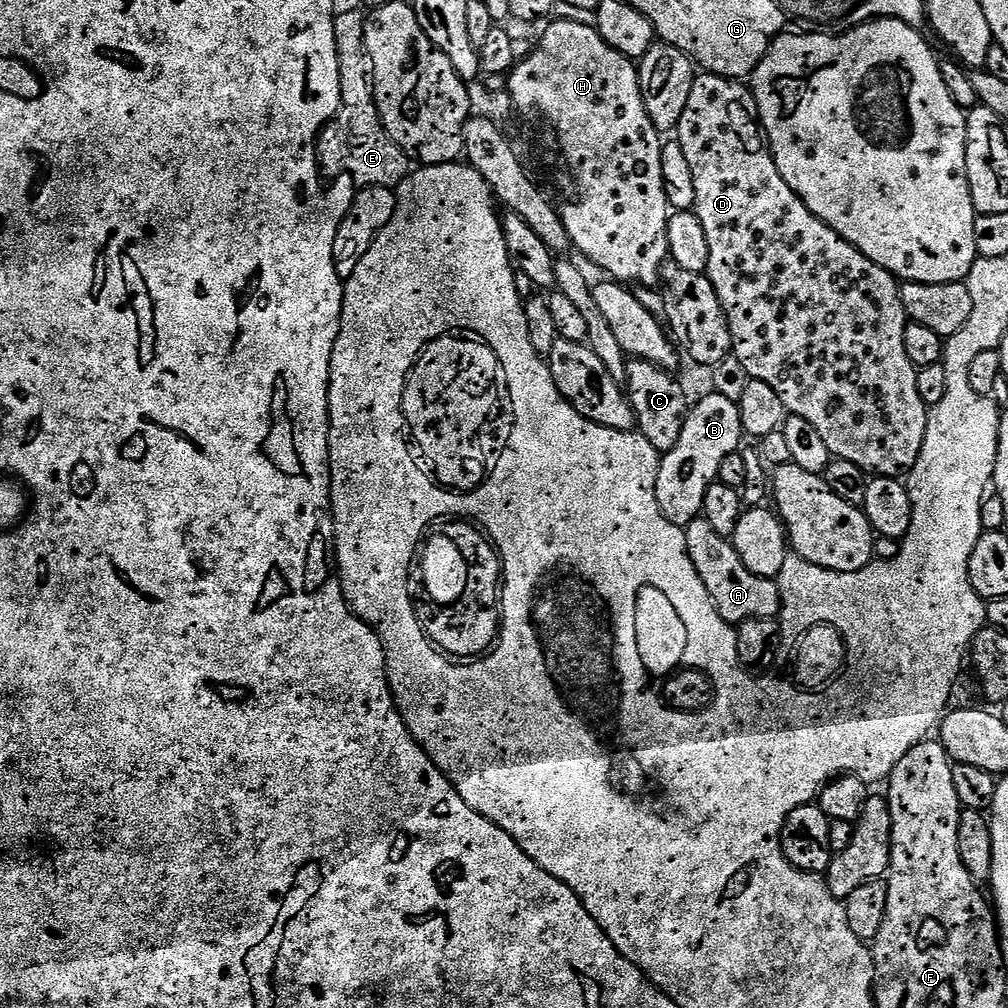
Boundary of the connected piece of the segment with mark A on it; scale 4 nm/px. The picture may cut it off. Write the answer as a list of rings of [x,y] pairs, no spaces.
[[[703,516],[696,517],[687,525],[684,537],[690,560],[724,621],[740,626],[753,621],[750,620],[752,618],[775,619],[780,614],[781,594],[777,581],[773,577],[755,575],[747,570],[731,541],[716,533]]]

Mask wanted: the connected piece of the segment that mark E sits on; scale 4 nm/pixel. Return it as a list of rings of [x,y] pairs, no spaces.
[[[341,11],[336,17],[334,26],[334,38],[336,39],[336,49],[338,50],[338,62],[340,63],[340,103],[342,105],[342,115],[338,124],[344,127],[344,144],[348,147],[348,153],[344,156],[344,164],[348,167],[348,172],[352,175],[352,180],[356,183],[357,189],[362,188],[399,188],[401,182],[408,177],[410,171],[410,157],[407,152],[403,152],[388,136],[384,129],[384,123],[380,120],[380,112],[376,108],[376,101],[372,97],[372,81],[370,76],[370,65],[368,63],[368,52],[364,49],[364,22],[365,13]]]

